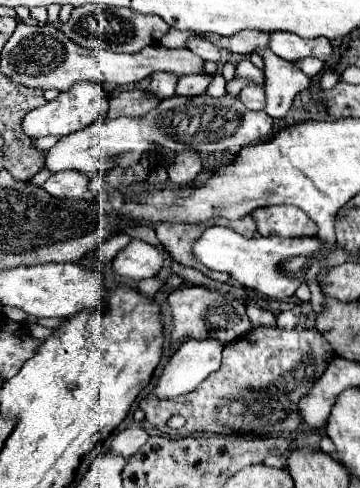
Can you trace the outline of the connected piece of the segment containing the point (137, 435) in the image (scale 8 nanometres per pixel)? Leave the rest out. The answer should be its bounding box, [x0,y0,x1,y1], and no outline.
[112,425,150,457]

